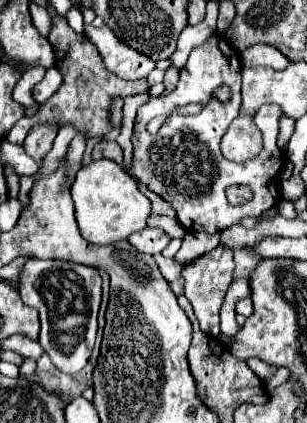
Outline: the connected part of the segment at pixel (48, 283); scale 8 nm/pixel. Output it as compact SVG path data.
M31 258L17 282L23 304L35 306L41 316L39 342L49 354L51 362L65 372L75 374L87 364L95 344L97 312L101 302L101 276L95 268L61 262L61 260L37 260Z

